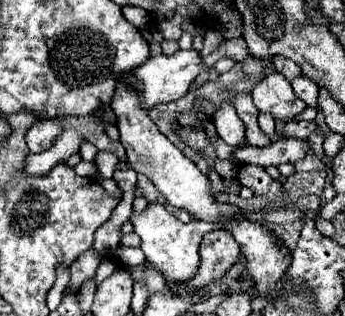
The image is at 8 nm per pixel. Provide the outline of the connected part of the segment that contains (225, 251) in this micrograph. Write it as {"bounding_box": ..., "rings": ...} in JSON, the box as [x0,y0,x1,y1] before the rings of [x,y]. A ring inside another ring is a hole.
{"bounding_box":[170,231,242,295],"rings":[[[212,231],[204,235],[200,243],[200,267],[194,279],[175,284],[170,287],[174,295],[184,295],[186,291],[202,289],[214,281],[218,281],[230,267],[242,259],[242,251],[238,251],[238,243],[230,235],[230,231]]]}

